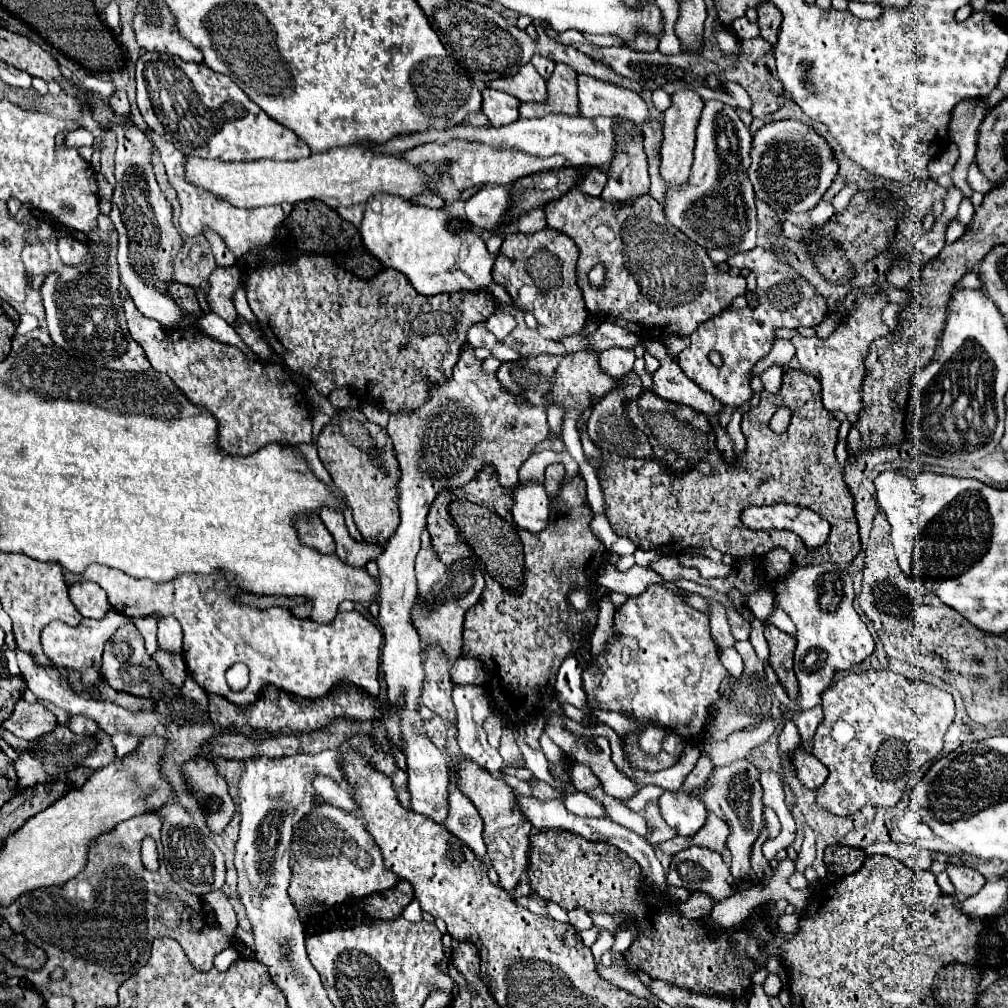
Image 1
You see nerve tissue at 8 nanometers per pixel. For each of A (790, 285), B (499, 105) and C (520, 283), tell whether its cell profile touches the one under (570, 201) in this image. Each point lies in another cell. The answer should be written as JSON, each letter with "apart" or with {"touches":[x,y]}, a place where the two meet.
{"A":{"touches":[708,319]},"B":"apart","C":{"touches":[576,265]}}

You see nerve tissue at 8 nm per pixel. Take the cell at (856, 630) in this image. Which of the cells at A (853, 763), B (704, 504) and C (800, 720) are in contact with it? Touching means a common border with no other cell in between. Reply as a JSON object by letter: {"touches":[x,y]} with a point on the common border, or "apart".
{"A":{"touches":[826,689]},"B":{"touches":[816,564]},"C":{"touches":[802,711]}}

